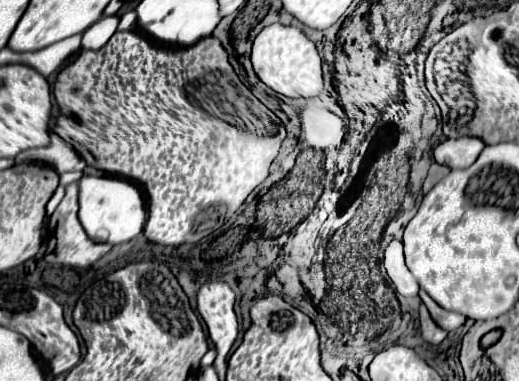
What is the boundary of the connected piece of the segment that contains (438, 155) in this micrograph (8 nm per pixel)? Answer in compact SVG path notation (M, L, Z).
M460 137L460 139L446 139L434 149L434 159L440 165L450 169L468 169L484 149L484 141L476 137Z

